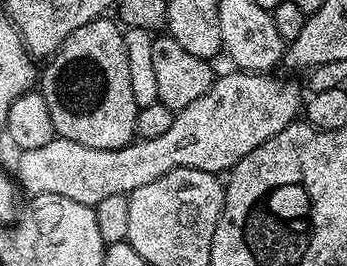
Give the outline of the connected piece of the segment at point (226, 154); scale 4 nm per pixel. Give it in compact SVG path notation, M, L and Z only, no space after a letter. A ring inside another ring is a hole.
M233 72L215 77L212 88L200 96L200 100L192 100L188 108L177 111L168 132L155 138L135 140L123 150L106 148L84 148L84 144L76 144L76 140L54 137L48 144L40 148L23 150L18 158L18 176L16 182L30 196L51 194L52 196L68 196L68 200L80 200L80 204L97 206L107 196L125 194L129 196L136 188L144 188L144 184L152 184L152 180L160 180L168 172L176 168L196 168L200 172L221 175L233 170L236 163L244 160L248 152L260 148L264 140L272 140L276 132L284 132L299 117L304 106L304 93L294 82L281 82L270 72Z

